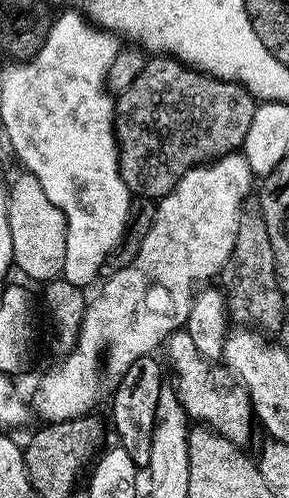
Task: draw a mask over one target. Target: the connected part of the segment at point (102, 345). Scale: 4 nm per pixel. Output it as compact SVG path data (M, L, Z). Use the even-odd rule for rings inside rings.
M240 152L224 154L211 162L196 166L169 192L159 199L152 227L140 241L140 246L123 266L113 269L108 279L103 279L104 287L100 295L88 303L84 314L76 347L65 353L64 358L49 374L40 378L36 391L30 397L30 406L45 423L68 422L72 418L83 418L100 398L96 381L100 378L100 357L104 354L104 366L112 380L118 380L138 360L147 354L155 355L156 349L167 343L169 334L181 329L187 323L192 307L192 298L198 283L204 284L223 271L234 252L234 236L238 232L240 211L249 201L254 175Z

